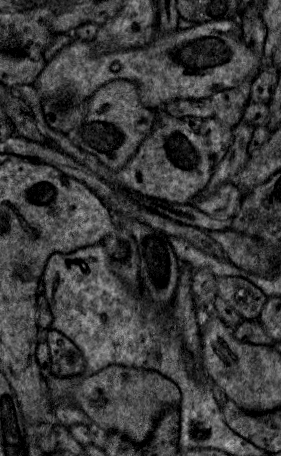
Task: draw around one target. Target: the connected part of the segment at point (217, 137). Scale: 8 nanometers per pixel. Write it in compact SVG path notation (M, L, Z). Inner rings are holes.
M213 117L204 119L197 133L206 145L212 165L215 167L222 161L233 142L233 128Z

